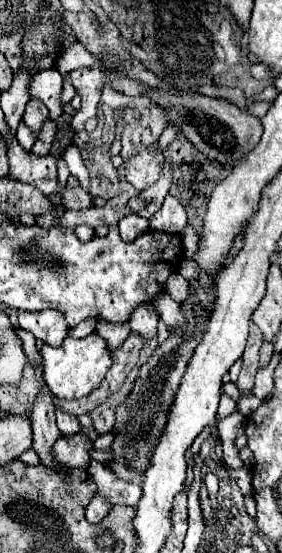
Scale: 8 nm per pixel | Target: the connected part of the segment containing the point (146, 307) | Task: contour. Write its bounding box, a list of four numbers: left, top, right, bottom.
[130,304,158,338]

